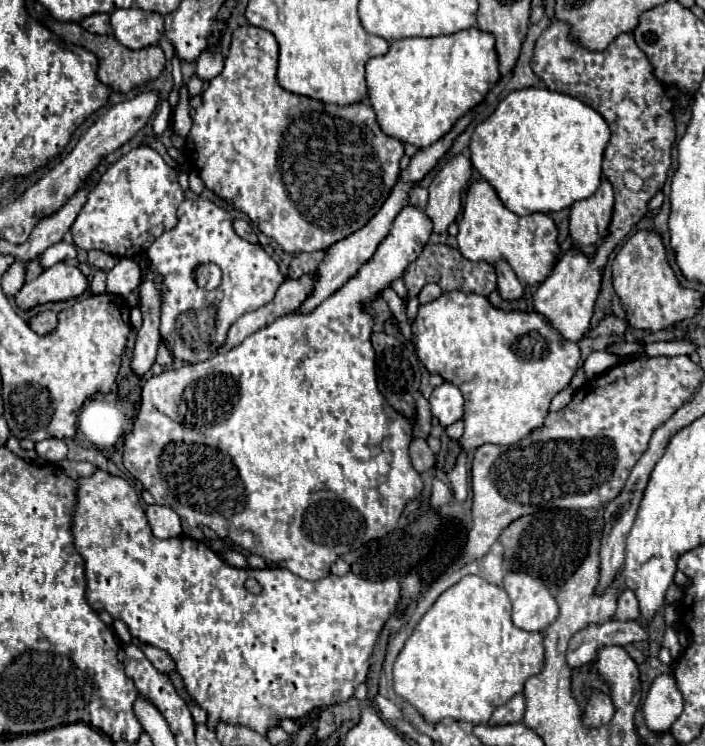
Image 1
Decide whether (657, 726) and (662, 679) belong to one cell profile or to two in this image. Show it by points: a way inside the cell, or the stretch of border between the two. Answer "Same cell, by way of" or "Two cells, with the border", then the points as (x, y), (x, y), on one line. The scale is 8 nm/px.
Same cell, by way of (654, 715)

